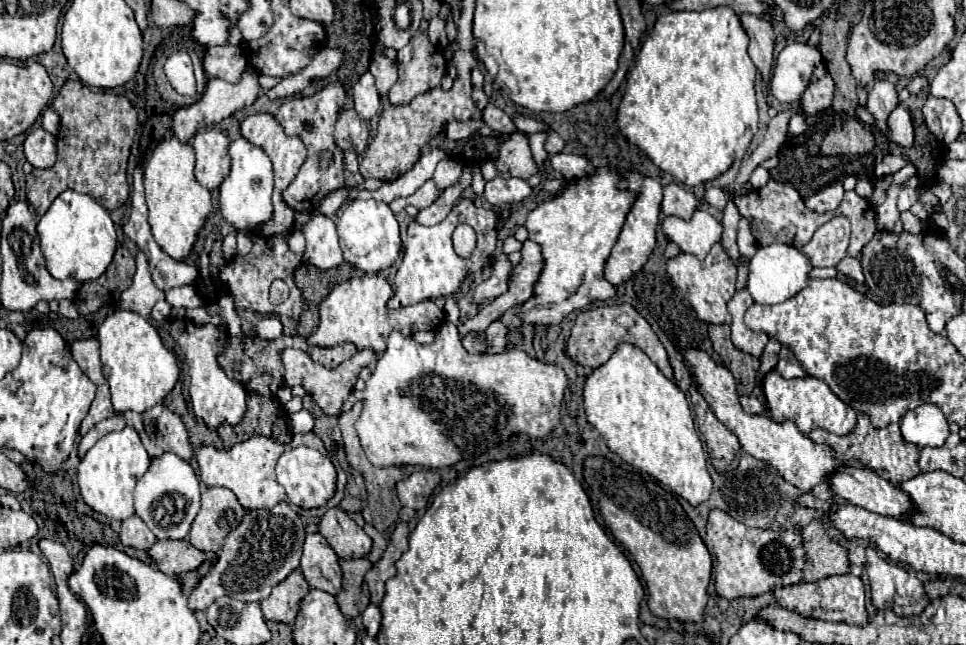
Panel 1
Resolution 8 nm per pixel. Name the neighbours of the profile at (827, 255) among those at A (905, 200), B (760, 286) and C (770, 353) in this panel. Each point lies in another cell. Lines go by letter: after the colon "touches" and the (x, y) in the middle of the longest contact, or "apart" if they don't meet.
A: apart
B: touches (806, 257)
C: apart

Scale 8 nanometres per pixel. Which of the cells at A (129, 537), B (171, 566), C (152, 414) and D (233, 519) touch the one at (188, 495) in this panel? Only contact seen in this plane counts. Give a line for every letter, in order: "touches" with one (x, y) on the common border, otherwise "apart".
A: touches (146, 525)
B: touches (171, 539)
C: touches (175, 454)
D: touches (196, 514)

